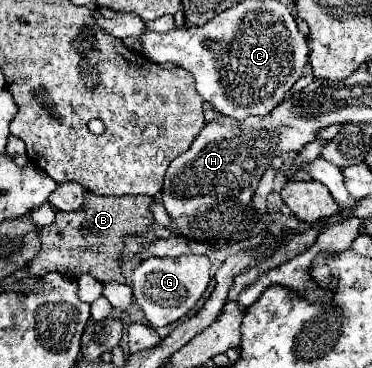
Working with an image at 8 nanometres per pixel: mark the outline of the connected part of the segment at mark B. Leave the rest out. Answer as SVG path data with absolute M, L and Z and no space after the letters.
M88 192L80 210L76 212L56 212L56 218L50 226L38 228L40 234L40 252L26 264L32 276L42 276L46 272L60 272L70 280L78 280L82 274L92 274L102 284L108 282L126 282L122 264L124 264L124 238L128 236L144 236L154 224L154 214L150 206L154 204L152 196L98 196Z

